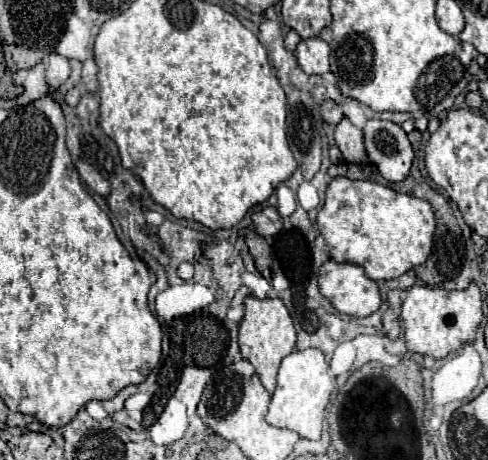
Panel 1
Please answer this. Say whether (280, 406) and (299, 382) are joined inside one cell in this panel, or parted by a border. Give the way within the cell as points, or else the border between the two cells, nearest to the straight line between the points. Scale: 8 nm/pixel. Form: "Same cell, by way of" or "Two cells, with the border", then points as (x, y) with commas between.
Same cell, by way of (287, 393)

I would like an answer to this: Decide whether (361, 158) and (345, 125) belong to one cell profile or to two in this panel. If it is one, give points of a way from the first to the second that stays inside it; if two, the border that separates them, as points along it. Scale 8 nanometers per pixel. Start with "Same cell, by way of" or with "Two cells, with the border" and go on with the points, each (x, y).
Same cell, by way of (351, 141)

